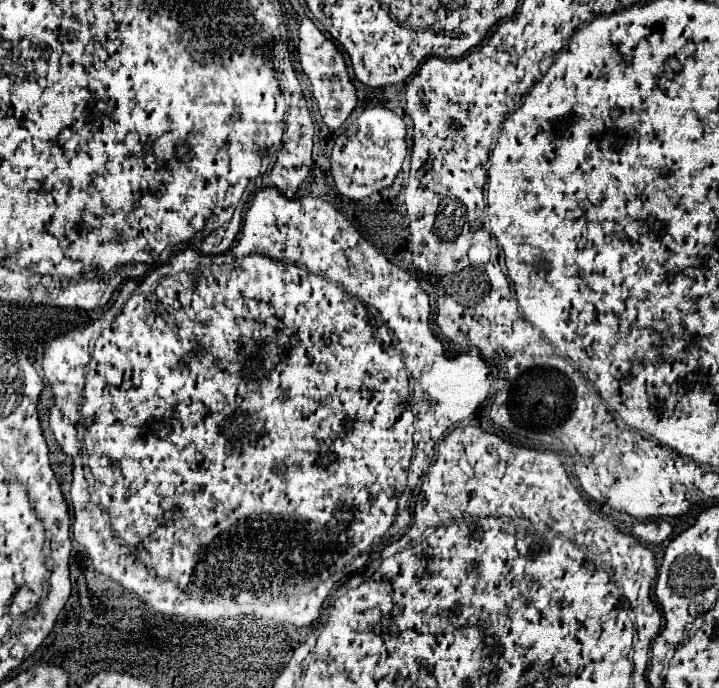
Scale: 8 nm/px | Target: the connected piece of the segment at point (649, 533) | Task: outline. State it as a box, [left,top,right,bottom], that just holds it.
[633,519,673,543]

